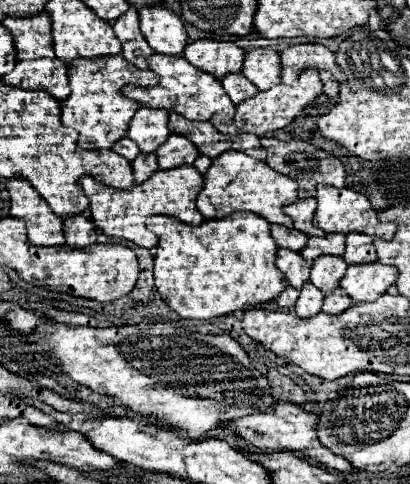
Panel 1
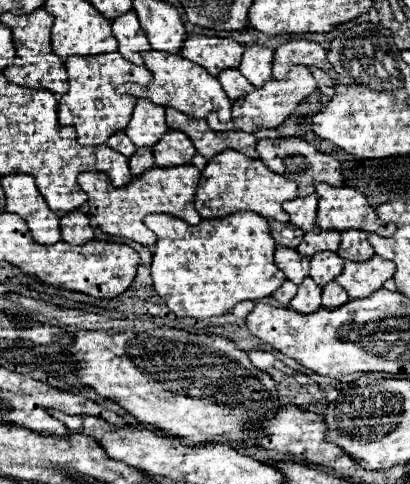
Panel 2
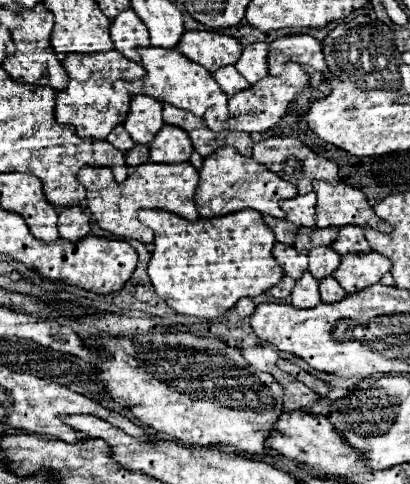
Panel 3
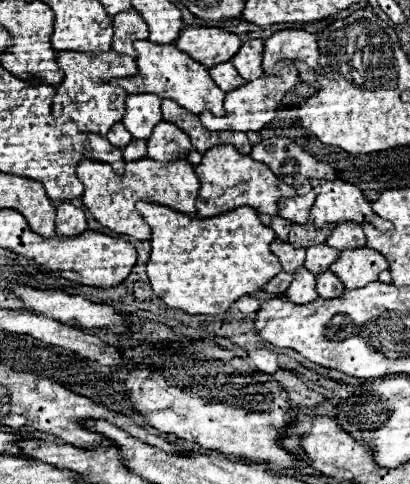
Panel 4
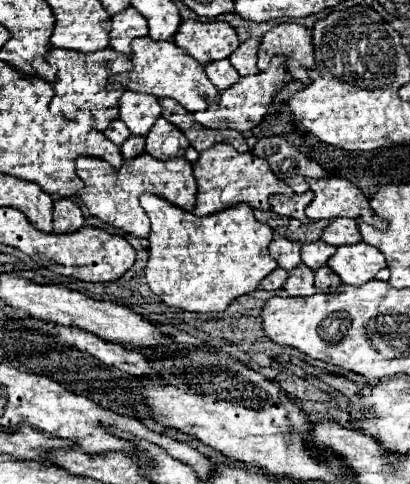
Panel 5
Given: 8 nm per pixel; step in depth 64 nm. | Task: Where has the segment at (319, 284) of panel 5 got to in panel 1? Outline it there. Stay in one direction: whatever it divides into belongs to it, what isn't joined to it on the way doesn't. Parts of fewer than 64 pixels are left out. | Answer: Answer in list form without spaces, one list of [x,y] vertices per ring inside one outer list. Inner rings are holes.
[[[338,286],[338,288],[334,288],[330,294],[326,294],[324,304],[322,304],[322,310],[324,310],[326,314],[340,314],[340,312],[344,312],[344,310],[350,308],[350,306],[352,306],[350,296]]]

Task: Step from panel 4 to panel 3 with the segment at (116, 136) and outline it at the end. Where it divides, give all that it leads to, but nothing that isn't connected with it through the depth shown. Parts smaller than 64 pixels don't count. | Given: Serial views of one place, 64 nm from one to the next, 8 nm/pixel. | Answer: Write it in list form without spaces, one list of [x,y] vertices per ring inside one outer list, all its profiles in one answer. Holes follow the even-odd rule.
[[[120,124],[120,128],[114,128],[114,130],[108,134],[106,140],[108,140],[112,146],[116,146],[120,152],[128,152],[128,150],[134,146],[132,138],[128,136],[128,132],[124,130],[122,124]]]

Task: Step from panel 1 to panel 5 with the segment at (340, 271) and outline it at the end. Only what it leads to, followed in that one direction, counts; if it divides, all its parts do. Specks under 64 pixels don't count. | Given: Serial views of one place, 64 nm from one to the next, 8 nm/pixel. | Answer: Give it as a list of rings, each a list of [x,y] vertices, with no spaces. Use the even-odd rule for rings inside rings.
[[[322,240],[302,244],[302,250],[300,250],[302,262],[304,262],[310,270],[318,270],[320,266],[324,266],[326,260],[332,256],[332,252],[336,252],[336,248],[332,248],[330,244],[324,244]]]

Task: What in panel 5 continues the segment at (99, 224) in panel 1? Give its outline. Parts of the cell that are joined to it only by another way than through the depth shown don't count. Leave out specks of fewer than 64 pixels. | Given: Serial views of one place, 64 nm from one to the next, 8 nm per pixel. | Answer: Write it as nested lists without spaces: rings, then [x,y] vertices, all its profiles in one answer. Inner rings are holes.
[[[142,152],[136,158],[124,160],[122,168],[116,170],[100,158],[80,156],[80,158],[76,158],[76,174],[84,182],[84,188],[80,190],[80,198],[82,198],[84,206],[90,210],[90,214],[114,228],[120,228],[126,234],[138,236],[138,238],[144,238],[150,232],[148,216],[138,204],[140,194],[144,194],[144,192],[158,194],[184,210],[192,210],[194,202],[196,202],[196,180],[192,176],[192,164],[186,158],[176,158],[176,160],[164,162],[164,160],[156,160],[154,156],[148,156],[146,152]]]

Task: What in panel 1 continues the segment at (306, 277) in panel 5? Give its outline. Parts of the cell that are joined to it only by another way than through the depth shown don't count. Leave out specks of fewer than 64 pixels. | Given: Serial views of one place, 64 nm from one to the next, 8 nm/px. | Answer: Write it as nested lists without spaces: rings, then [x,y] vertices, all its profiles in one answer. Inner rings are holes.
[[[304,282],[304,288],[300,290],[300,296],[294,304],[294,312],[300,318],[316,316],[322,310],[322,300],[324,300],[324,294],[312,282]]]

